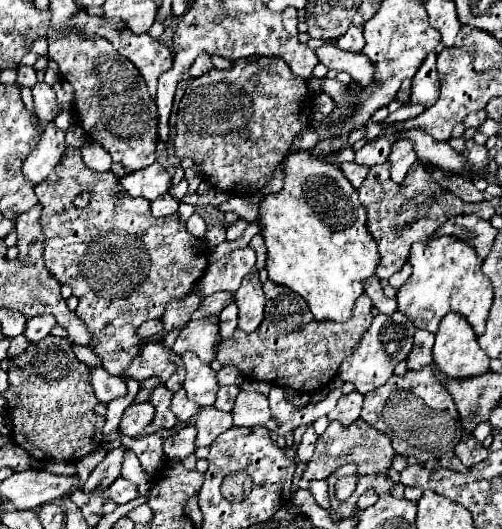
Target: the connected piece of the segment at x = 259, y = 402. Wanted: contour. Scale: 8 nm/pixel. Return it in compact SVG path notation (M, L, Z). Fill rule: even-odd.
M240 392L234 408L234 426L266 426L266 422L272 418L272 412L268 410L268 398L258 392Z

